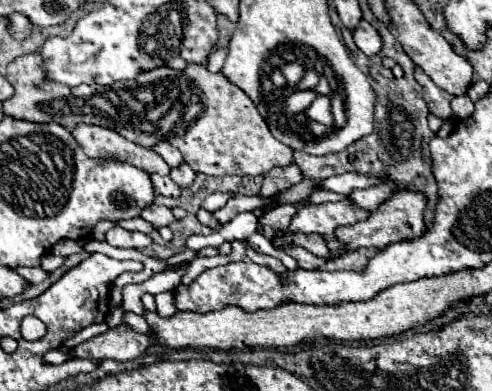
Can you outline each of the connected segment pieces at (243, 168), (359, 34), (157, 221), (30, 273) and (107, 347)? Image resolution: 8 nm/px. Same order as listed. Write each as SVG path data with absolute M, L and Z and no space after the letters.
M26 54L22 58L16 58L10 66L8 66L8 82L14 86L16 94L14 98L2 102L2 110L6 116L12 116L16 120L26 120L26 122L36 122L36 124L44 124L44 122L56 122L60 126L64 126L66 130L74 130L80 122L86 124L96 124L96 126L104 126L110 128L118 134L122 134L124 138L152 148L156 146L156 142L170 142L172 146L176 146L184 160L190 164L190 168L194 172L202 172L202 174L236 174L236 176L258 176L258 174L266 174L276 166L288 166L292 164L292 150L288 146L284 146L282 142L278 142L264 118L260 116L260 112L256 110L254 102L238 88L234 86L224 74L212 74L208 72L206 66L198 66L198 64L190 64L186 70L174 70L168 66L144 72L138 76L138 80L132 82L114 82L112 88L104 88L104 86L78 86L78 88L68 88L68 86L60 86L54 82L46 82L42 76L42 68L40 68L40 54Z
M360 20L358 28L354 30L354 42L366 56L374 56L374 54L378 54L382 50L380 34L366 20Z
M156 204L144 208L140 216L142 216L146 222L150 222L152 228L156 228L156 230L162 228L162 226L170 226L170 222L174 220L170 208L166 208L166 206L156 206Z
M16 268L16 272L26 278L30 284L40 284L48 278L48 272L44 268Z
M116 326L110 328L106 334L100 334L76 346L70 358L88 358L94 360L96 364L100 364L102 360L128 362L142 356L148 346L150 340L146 334L138 334L128 326Z

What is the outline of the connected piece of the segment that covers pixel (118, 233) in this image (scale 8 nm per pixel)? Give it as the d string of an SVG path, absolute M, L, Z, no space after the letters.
M114 226L108 230L106 234L106 242L110 246L116 246L116 248L148 248L152 244L152 238L148 234L142 234L142 232L128 232L120 226Z

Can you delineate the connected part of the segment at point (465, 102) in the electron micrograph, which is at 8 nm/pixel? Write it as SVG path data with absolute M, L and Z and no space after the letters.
M454 96L452 110L454 110L456 118L468 118L468 114L472 114L472 110L474 110L474 102L468 96Z

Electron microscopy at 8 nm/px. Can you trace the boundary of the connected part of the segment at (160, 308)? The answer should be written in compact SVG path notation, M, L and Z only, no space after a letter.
M164 292L156 296L156 312L162 318L170 318L176 314L176 306L174 306L174 292Z

